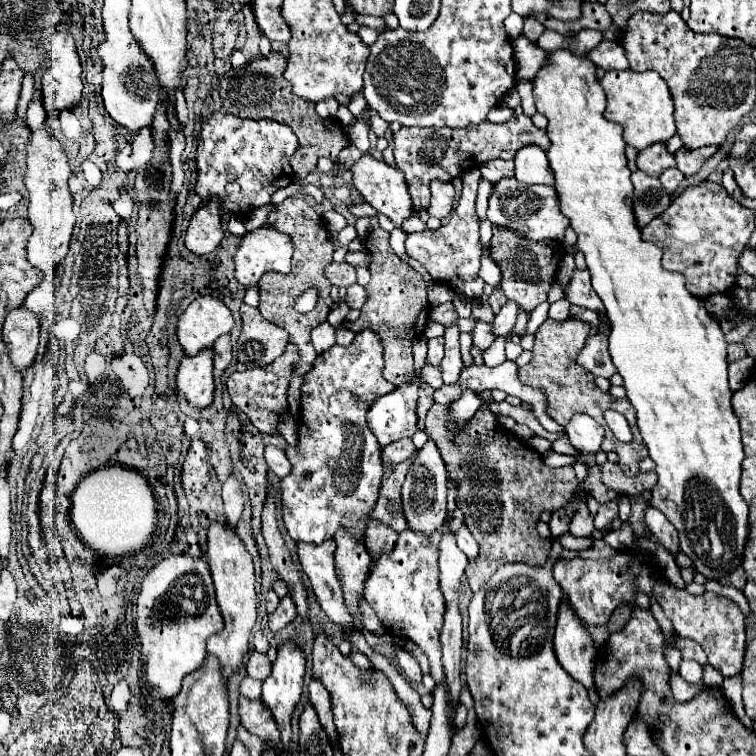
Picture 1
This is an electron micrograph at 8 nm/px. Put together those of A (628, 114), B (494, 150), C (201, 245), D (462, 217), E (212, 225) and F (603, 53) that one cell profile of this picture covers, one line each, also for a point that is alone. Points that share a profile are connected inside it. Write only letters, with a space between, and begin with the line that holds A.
A
B
C E
D
F

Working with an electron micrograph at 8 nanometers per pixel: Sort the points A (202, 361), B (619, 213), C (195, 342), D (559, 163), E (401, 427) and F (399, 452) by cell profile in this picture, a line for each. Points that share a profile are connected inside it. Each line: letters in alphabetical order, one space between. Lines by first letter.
A
B D
C
E
F

